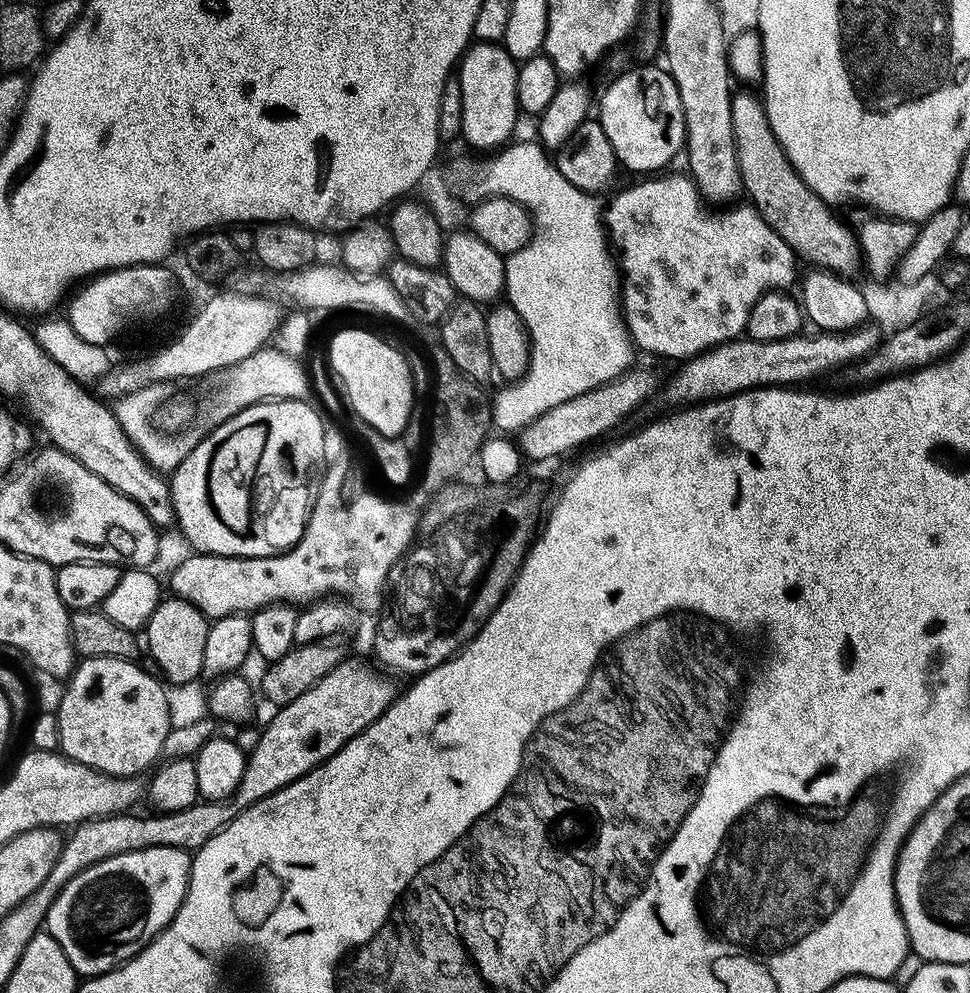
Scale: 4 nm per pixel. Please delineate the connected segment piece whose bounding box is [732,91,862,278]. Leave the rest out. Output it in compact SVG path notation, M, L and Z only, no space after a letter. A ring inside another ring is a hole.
M737 91L732 97L732 121L742 192L752 207L758 210L758 214L772 227L774 234L778 234L778 238L782 238L782 242L786 242L786 246L790 246L801 261L809 260L812 263L809 265L826 272L835 272L837 276L855 277L855 272L859 273L862 268L860 241L857 235L832 213L835 211L825 200L818 198L818 194L814 194L814 190L810 190L810 186L802 182L798 170L794 170L790 158L786 158L786 150L782 150L770 126L763 99L759 95L751 96L748 92Z

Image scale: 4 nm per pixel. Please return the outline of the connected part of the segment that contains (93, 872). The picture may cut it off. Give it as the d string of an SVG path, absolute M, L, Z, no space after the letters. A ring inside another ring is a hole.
M143 848L133 852L123 852L114 858L106 858L97 864L91 864L86 870L82 870L74 878L70 878L70 882L66 882L66 886L58 894L58 898L54 898L54 902L48 911L46 931L54 937L58 946L62 946L62 950L66 950L66 958L70 958L70 966L74 966L77 977L100 976L103 972L108 972L111 968L119 968L127 960L134 959L155 936L159 936L163 928L168 927L169 922L174 918L174 914L182 906L184 895L188 893L188 873L191 871L192 856L182 848Z

